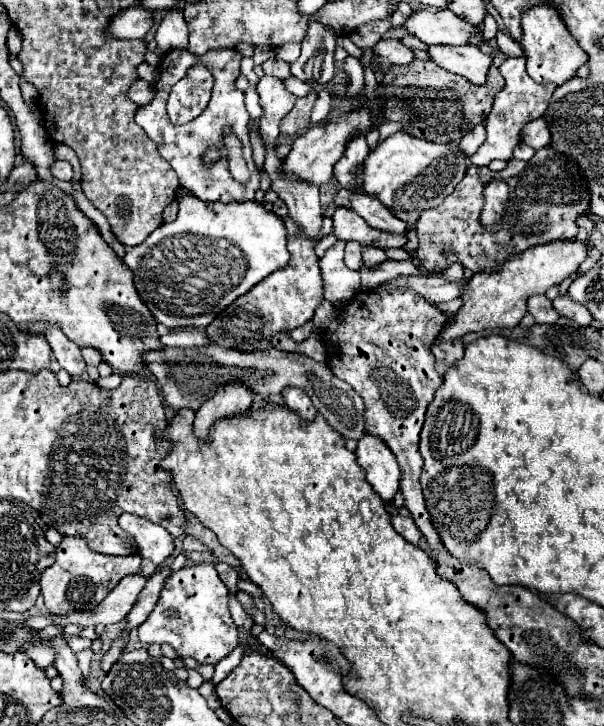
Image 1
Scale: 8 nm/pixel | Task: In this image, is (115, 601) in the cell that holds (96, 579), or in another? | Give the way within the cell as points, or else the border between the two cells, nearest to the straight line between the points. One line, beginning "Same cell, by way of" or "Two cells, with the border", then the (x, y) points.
Two cells, with the border (48, 613), (61, 615), (73, 611), (88, 611), (98, 607), (98, 604), (101, 604), (102, 600), (126, 576), (140, 574)

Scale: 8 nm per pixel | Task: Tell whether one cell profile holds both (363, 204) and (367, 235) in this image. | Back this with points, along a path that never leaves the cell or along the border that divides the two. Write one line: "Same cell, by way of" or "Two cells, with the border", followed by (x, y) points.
Two cells, with the border (350, 209), (356, 212), (357, 215), (360, 215), (372, 228), (377, 228), (377, 231), (389, 232), (390, 234), (406, 233), (407, 231)

